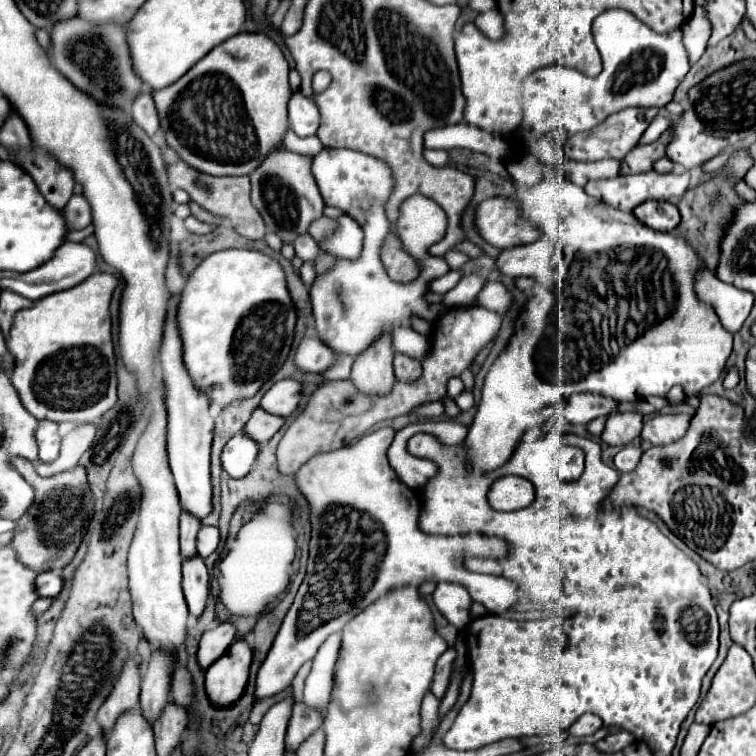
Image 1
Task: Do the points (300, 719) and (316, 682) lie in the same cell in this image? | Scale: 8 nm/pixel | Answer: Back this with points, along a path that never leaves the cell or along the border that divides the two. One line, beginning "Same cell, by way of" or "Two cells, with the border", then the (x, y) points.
Two cells, with the border (304, 701), (304, 703), (308, 704), (310, 707), (316, 708), (318, 711), (324, 712)

